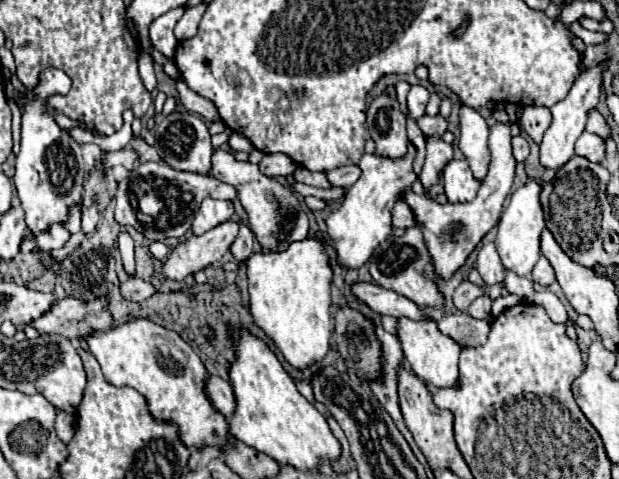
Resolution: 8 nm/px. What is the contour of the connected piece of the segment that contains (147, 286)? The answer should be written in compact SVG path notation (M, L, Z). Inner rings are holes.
M117 242L114 244L112 257L114 257L116 262L116 272L120 281L120 295L126 301L146 301L148 297L152 297L156 293L156 287L150 281L144 281L144 279L138 279L138 277L126 274L121 262Z

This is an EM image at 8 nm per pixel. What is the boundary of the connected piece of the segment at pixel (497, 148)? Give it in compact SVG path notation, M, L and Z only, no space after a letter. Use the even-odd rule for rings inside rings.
M494 123L490 127L490 137L488 137L492 161L488 175L478 191L478 197L472 203L436 203L428 195L416 195L414 191L406 191L402 195L402 201L408 203L408 207L414 211L416 223L422 227L422 237L426 239L426 249L430 251L430 261L434 267L434 275L438 279L452 279L452 275L466 263L468 255L476 249L476 245L482 241L482 237L498 223L500 213L502 213L502 203L512 187L514 181L514 169L516 161L512 157L512 147L510 147L510 125L506 123Z

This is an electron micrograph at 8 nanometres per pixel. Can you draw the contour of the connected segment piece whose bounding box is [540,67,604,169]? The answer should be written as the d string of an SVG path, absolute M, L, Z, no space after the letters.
M594 67L594 69L586 69L576 83L572 85L570 93L566 95L566 99L558 101L554 107L550 107L552 111L552 125L546 129L542 143L540 143L540 163L544 169L558 169L562 167L572 155L574 155L574 143L580 137L580 133L584 131L586 119L588 119L588 111L596 109L598 97L600 97L600 85L602 85L602 67Z

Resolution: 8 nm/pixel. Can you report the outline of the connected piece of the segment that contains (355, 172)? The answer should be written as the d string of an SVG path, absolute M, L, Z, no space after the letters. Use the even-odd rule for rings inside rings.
M346 165L346 167L338 167L338 169L332 169L326 173L330 183L336 185L336 187L350 187L358 181L358 177L362 175L360 167L358 165Z

